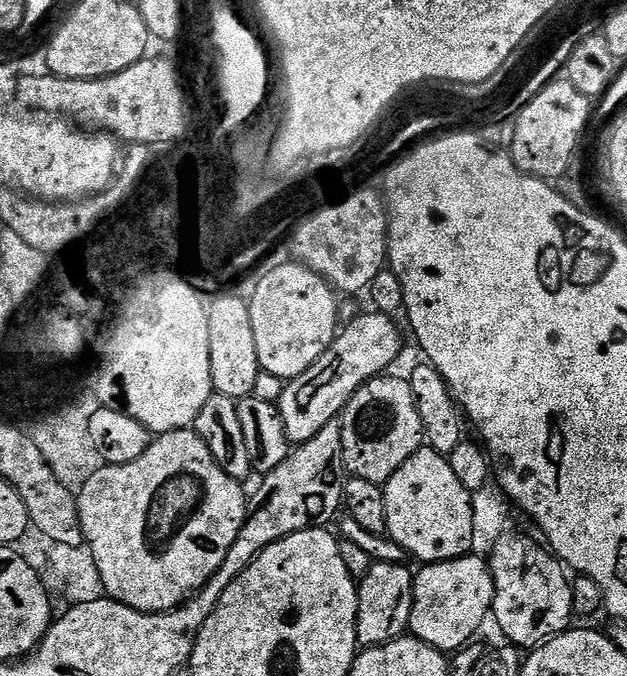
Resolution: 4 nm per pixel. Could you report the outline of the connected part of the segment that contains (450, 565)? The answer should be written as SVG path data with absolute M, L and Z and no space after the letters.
M469 554L467 556L459 556L457 560L440 560L437 564L424 564L421 567L421 572L415 573L412 581L412 593L414 594L414 602L412 603L412 609L410 610L410 622L408 623L408 632L411 635L418 637L422 642L426 642L430 646L434 646L438 651L445 654L455 654L460 651L461 648L465 647L469 643L468 640L480 627L484 624L484 619L489 619L492 610L492 599L494 598L494 578L492 577L492 569L489 561L484 560L477 554Z

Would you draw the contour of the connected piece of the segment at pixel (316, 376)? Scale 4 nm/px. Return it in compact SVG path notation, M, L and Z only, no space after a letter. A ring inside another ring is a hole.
M375 310L365 311L337 331L335 342L324 351L322 358L318 358L318 362L314 362L314 366L310 366L310 370L285 383L278 407L293 445L304 444L314 438L322 426L343 413L348 399L362 385L375 381L379 372L386 371L399 358L404 340L394 321L391 315Z

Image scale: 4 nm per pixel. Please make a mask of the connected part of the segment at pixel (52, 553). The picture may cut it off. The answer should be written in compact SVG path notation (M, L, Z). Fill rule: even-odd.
M31 524L26 533L16 540L14 547L19 557L25 559L32 569L40 573L40 580L51 595L58 598L60 596L71 605L105 599L105 584L87 547L65 546L55 542Z

